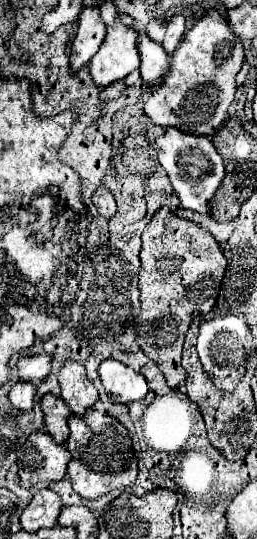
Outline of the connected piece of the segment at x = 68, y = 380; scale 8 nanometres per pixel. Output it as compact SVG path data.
M66 360L58 372L60 396L72 410L72 414L84 414L86 408L94 406L98 400L98 392L94 384L86 378L86 370L80 362Z

